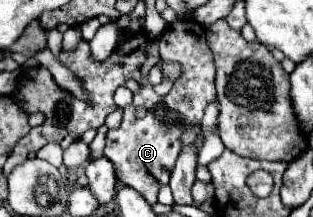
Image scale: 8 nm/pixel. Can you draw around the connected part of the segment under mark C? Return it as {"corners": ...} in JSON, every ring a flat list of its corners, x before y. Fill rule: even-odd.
{"corners":[[192,19,170,23,168,31,158,39,162,59,178,61,182,65,182,77,174,83,166,97,160,97,152,85,144,79,142,89,134,93,134,101,124,109,122,125,106,135,104,157,108,157,122,183,138,189,148,201,156,201,156,183,168,183,170,171,182,149,182,131,186,127,200,127,206,107,216,99,214,87,214,59,204,39,204,27],[136,107,146,107,144,117,136,117]]}

